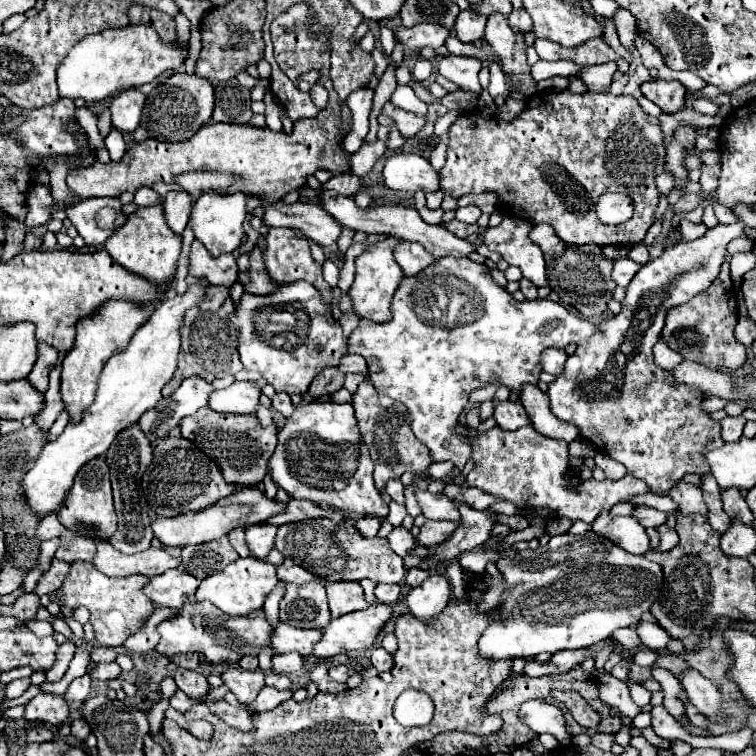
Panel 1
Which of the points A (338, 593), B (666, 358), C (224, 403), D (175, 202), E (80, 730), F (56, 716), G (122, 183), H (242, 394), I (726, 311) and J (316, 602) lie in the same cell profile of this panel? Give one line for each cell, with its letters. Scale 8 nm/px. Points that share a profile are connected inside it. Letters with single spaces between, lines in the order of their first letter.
A
B
C H
D
E
F
G
I
J

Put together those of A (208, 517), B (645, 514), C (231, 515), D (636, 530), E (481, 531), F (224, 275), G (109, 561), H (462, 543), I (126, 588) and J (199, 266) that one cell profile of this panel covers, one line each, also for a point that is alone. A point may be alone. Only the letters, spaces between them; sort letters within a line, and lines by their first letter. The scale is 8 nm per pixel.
A C
B
D
E H
F J
G
I

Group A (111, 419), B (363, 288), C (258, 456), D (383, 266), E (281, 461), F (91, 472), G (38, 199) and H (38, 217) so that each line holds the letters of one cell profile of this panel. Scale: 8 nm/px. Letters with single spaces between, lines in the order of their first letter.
A
B D
C
E
F
G H

